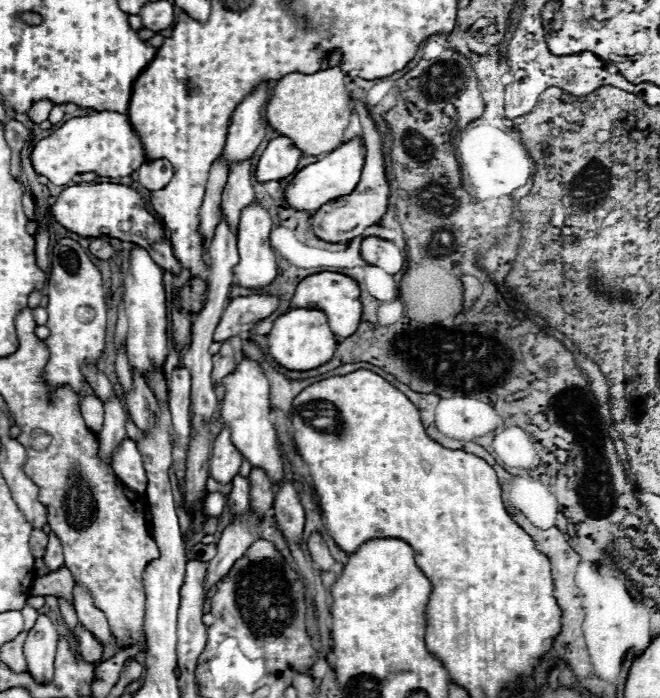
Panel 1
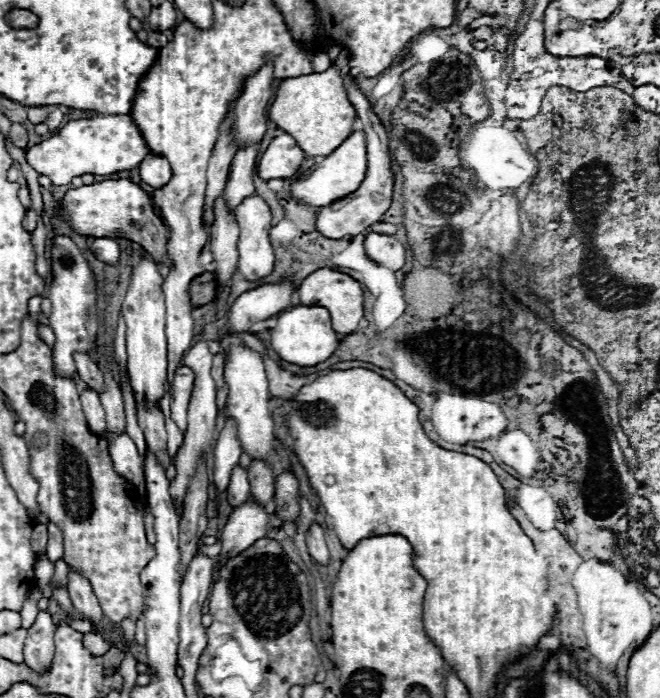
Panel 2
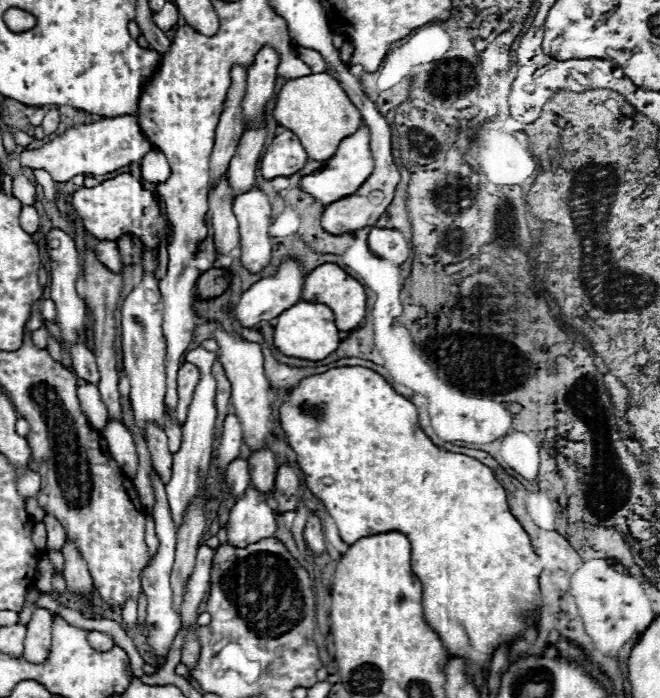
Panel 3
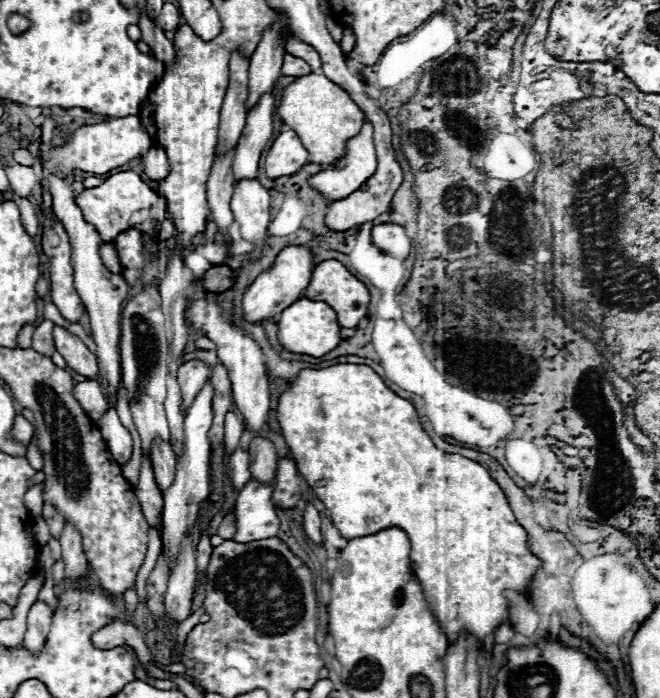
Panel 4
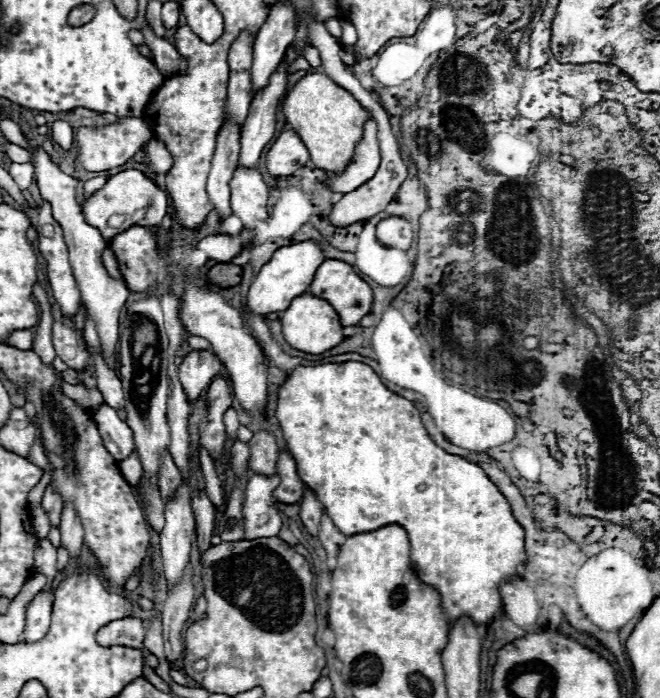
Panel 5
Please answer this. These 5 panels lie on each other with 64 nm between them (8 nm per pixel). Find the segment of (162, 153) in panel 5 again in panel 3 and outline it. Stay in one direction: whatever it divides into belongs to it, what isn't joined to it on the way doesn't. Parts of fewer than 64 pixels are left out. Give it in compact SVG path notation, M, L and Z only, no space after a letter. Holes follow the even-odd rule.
M152 150L142 158L142 178L152 184L160 184L170 178L170 166L164 154L160 154L158 150Z

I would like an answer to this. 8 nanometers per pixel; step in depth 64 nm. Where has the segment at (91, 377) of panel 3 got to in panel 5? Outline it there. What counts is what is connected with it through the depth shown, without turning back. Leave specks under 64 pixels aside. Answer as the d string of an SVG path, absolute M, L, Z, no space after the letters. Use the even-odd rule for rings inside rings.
M54 304L54 326L52 326L52 342L56 354L74 370L86 370L90 366L90 354L86 350L86 342L78 330L64 326L58 318L64 318L60 308Z

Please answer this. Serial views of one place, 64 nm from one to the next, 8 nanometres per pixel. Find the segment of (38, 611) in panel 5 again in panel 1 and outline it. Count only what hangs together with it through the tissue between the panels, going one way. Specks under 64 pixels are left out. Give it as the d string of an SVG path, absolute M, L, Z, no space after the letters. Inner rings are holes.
M44 614L38 616L34 628L26 636L24 656L28 662L28 672L36 682L52 682L54 674L54 654L56 654L58 630L52 620Z

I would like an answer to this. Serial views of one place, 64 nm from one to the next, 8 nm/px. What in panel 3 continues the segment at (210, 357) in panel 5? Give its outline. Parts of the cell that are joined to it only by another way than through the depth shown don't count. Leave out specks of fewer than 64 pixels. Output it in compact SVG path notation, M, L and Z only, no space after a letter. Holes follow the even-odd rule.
M182 364L178 370L178 404L176 404L176 422L186 422L186 412L192 402L194 388L200 380L200 372L194 364Z

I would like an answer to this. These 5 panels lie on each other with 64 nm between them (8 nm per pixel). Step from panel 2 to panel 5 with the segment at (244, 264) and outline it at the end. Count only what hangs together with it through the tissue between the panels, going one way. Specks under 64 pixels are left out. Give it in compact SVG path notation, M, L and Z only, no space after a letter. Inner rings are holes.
M238 168L230 180L232 212L242 220L246 230L268 218L268 186L258 170Z

